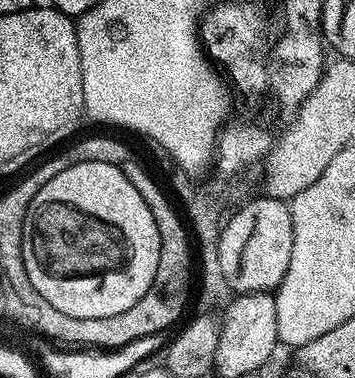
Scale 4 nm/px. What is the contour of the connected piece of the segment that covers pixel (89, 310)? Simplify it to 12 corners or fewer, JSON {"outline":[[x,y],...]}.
{"outline":[[72,164],[19,224],[31,286],[71,318],[147,294],[159,230],[115,166]]}

